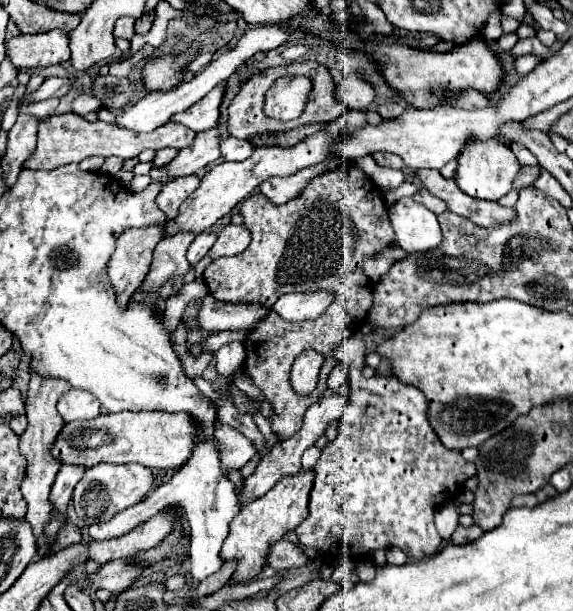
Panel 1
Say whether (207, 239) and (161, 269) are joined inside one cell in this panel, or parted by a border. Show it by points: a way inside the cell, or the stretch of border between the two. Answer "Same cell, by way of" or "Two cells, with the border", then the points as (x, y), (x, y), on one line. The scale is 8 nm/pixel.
Two cells, with the border (191, 267), (190, 263), (188, 262), (188, 259), (186, 258), (186, 252), (188, 251), (190, 244), (194, 241), (195, 235)

